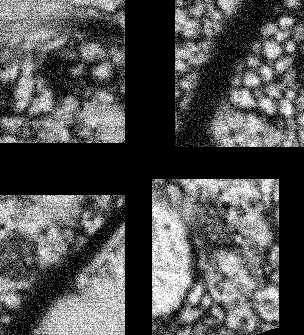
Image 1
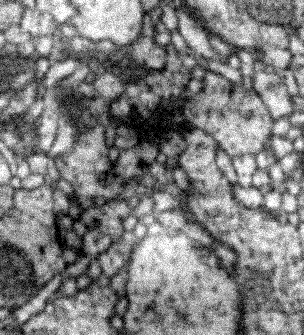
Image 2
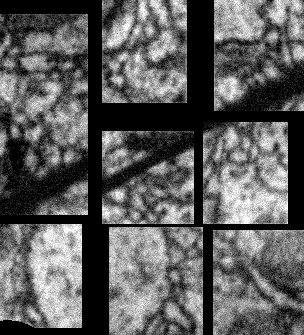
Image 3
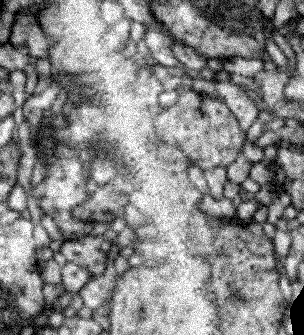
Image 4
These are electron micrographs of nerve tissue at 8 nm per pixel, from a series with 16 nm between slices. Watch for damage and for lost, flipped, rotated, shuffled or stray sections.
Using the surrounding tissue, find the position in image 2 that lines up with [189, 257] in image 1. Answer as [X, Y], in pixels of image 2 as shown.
[233, 315]

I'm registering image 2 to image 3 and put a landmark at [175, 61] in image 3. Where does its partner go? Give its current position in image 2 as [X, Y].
[137, 72]

